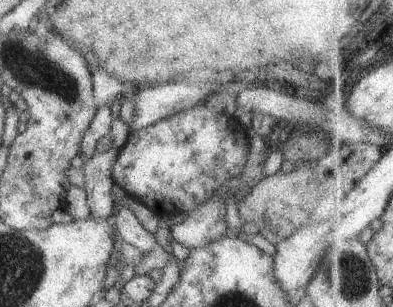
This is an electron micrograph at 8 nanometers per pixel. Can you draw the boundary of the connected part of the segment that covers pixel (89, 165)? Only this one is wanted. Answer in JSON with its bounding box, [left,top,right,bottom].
[80,149,118,219]

